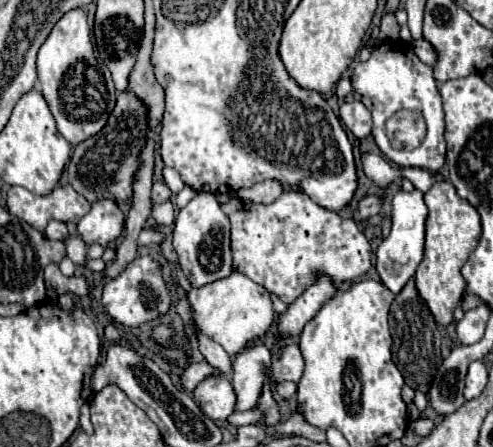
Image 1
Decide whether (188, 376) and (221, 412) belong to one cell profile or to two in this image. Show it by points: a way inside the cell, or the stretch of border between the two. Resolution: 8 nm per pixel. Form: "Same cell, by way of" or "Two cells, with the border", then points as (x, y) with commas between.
Two cells, with the border (191, 393), (197, 388), (197, 385), (199, 385), (199, 383), (202, 383), (205, 379), (207, 379), (207, 377), (223, 376)

